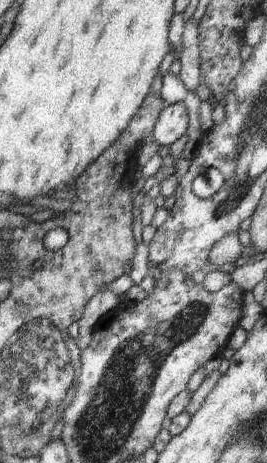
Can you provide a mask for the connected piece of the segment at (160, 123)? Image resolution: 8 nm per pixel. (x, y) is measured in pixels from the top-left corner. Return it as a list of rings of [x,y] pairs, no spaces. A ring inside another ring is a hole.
[[[182,104],[168,105],[160,112],[152,136],[159,146],[170,146],[186,134],[188,111]]]

